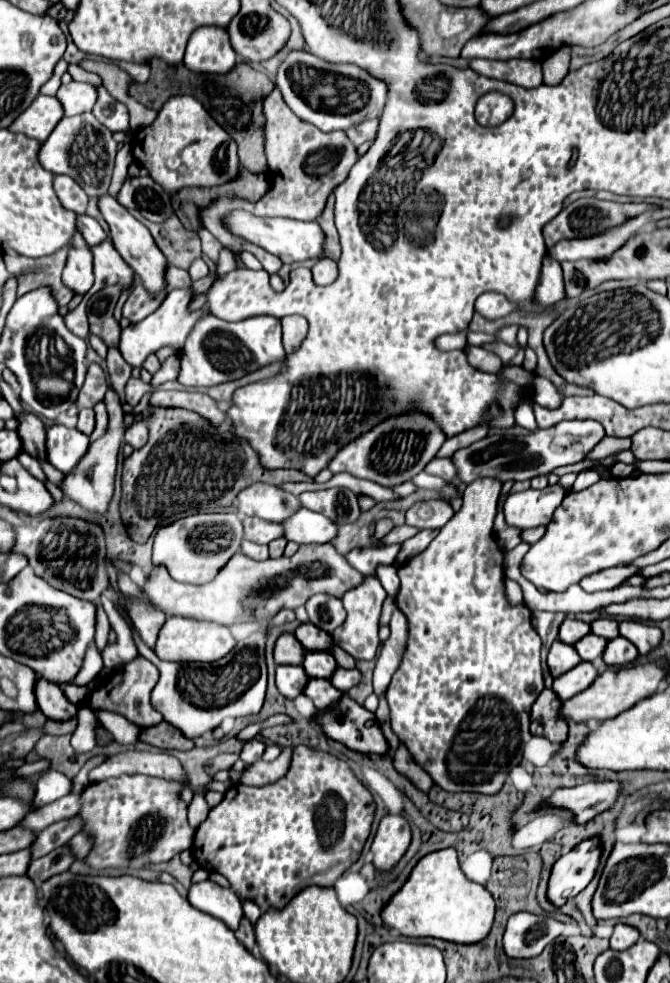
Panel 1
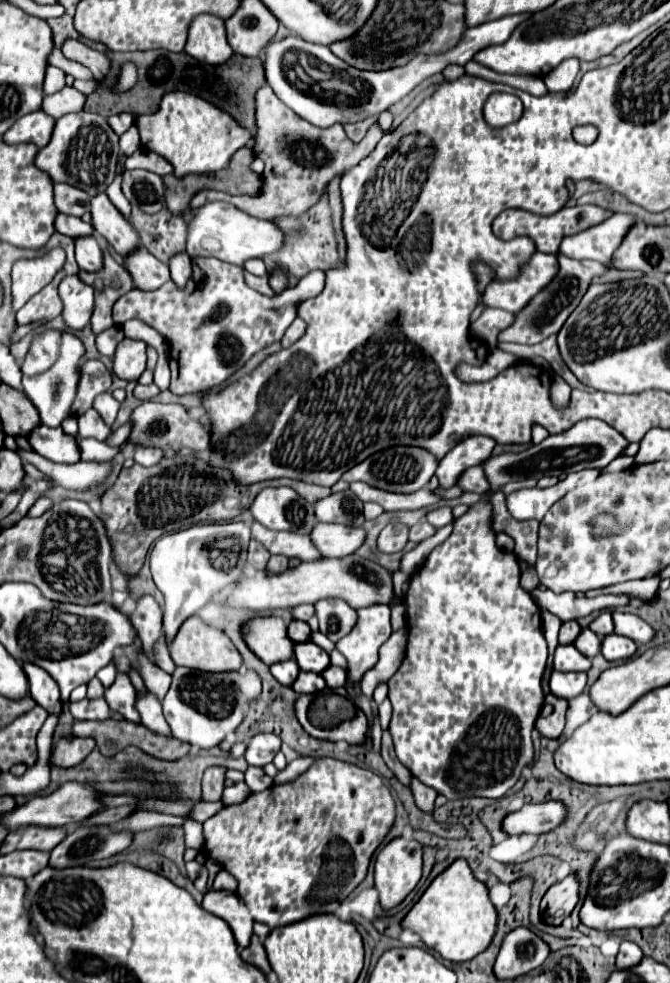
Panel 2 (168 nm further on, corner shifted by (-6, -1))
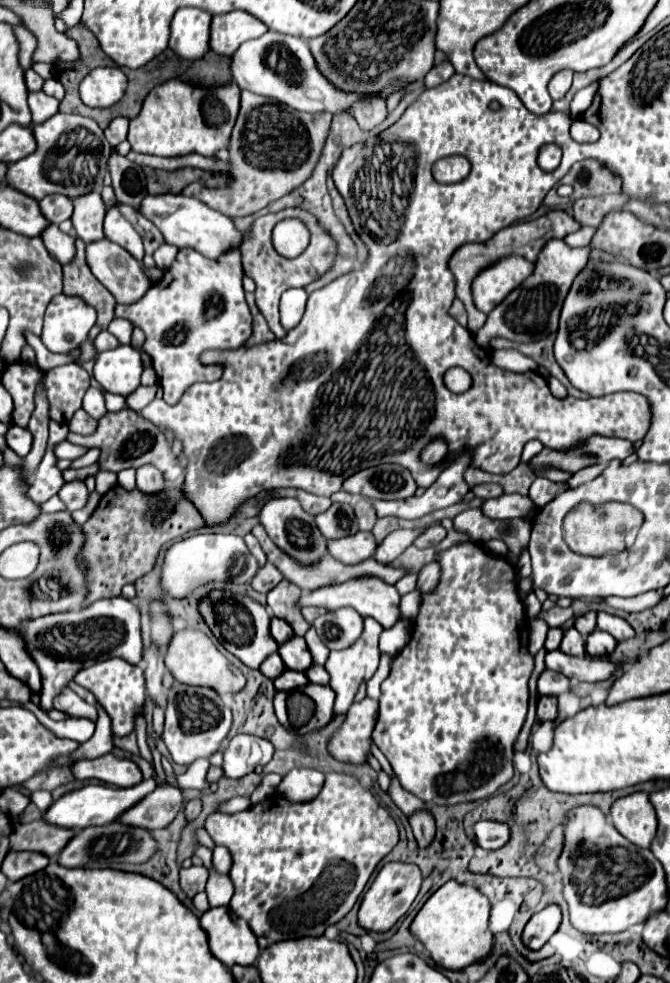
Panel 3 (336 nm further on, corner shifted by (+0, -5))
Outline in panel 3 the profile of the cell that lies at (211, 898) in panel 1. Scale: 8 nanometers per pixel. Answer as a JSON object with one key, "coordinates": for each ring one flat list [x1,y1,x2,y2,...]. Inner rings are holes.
{"coordinates":[[210,907,200,917,200,925,208,933,210,951,224,965,252,965,258,959,260,949,256,935,244,919,240,927,240,919,236,919,228,907]]}

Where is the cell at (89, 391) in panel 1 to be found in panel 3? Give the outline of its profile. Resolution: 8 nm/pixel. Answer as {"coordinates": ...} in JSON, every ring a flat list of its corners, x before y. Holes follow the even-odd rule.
{"coordinates":[[78,363,60,365,46,373,44,385,50,401,50,419,68,423,82,407,82,397,90,387,90,373]]}

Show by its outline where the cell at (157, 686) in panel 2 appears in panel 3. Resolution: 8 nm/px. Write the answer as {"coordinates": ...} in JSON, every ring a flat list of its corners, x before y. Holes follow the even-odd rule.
{"coordinates":[[149,738,148,743,152,751,155,771,160,777,160,783,152,793,148,793,136,805,126,809,118,817,118,823,132,825,132,827,144,827,144,829,160,829,160,827,166,827,176,817,176,813,182,805,182,791,166,781,161,764,161,754,155,747,155,740]]}

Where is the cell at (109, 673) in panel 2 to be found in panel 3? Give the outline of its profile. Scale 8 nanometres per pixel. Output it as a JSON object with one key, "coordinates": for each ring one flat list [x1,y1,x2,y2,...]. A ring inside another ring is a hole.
{"coordinates":[[98,703,96,705,98,709,98,721,96,721,96,731,94,735,80,745,80,749,70,755,70,757,60,757,58,759,58,765,70,765,74,763,76,759,92,759,92,757,100,757,100,755,106,755,114,749,112,745,112,729,110,729,110,717,108,713,104,711,104,707]]}

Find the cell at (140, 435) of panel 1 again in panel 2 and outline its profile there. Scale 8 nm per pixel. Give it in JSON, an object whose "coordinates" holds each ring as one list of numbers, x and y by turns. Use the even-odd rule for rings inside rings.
{"coordinates":[[136,447,136,455,134,461,142,467,152,467,154,463,158,463,162,459,162,451,154,449,154,447]]}

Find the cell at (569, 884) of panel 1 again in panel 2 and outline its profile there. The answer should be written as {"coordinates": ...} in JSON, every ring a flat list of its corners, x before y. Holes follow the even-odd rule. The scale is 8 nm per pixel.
{"coordinates":[[568,875,564,881,552,885,540,905,542,917,548,925,560,925,578,903,578,879]]}

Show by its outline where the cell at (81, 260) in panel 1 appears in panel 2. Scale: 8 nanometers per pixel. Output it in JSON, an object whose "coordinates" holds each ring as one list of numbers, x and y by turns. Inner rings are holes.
{"coordinates":[[78,275,66,277,60,287,58,295,62,299,62,319,68,331,80,331,90,323,94,311,94,289,78,279]]}

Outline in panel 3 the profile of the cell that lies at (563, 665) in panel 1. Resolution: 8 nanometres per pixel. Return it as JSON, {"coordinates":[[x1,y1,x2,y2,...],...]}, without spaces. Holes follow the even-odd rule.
{"coordinates":[[560,649,546,653,546,667,578,681,602,681,602,679,608,679,616,669,616,665,606,659,574,657,574,655,562,653]]}

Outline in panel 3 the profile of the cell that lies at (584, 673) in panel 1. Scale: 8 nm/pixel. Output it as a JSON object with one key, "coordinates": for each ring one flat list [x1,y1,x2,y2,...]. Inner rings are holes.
{"coordinates":[[544,671,538,679,538,693,540,695,552,695,552,697,558,697,566,691,570,691,570,679,562,673,556,673,556,671]]}

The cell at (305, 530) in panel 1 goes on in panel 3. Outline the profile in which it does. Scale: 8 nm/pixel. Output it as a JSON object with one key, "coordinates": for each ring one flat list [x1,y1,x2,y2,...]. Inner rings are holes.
{"coordinates":[[358,531,354,535,346,535,342,539,328,539,326,549,340,563,360,563,374,555,376,541,374,541,372,533]]}

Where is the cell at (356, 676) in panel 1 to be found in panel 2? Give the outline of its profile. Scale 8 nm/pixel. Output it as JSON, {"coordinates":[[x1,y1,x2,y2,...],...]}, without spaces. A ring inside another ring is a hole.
{"coordinates":[[330,665,326,671,322,671,322,677,328,687,344,687,344,683,346,683,346,671,342,667]]}

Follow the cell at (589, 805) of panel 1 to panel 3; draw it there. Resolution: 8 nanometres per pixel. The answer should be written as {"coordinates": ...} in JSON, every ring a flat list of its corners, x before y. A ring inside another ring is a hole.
{"coordinates":[[480,821,474,825,476,845,484,849,500,849,510,841,510,827,508,823,500,821]]}

